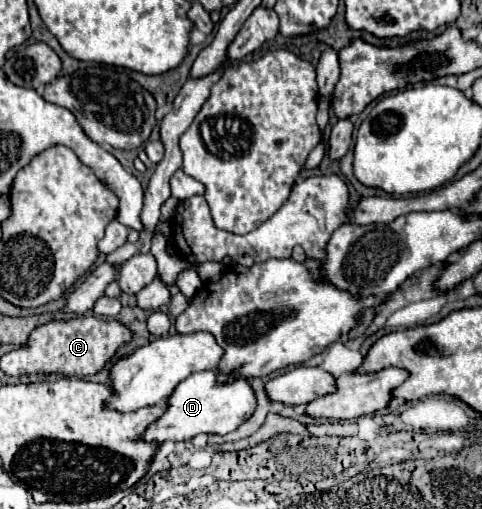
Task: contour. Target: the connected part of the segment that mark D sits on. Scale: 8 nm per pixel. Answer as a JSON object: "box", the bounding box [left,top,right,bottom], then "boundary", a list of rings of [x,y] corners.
{"box":[144,371,256,443],"boundary":[[[200,371],[192,373],[192,377],[180,381],[172,395],[168,397],[168,409],[160,419],[148,425],[144,433],[144,441],[148,443],[166,443],[166,441],[188,441],[200,433],[216,433],[226,435],[234,431],[242,421],[246,421],[256,407],[254,391],[246,379],[238,379],[232,383],[216,385],[216,371]]]}

